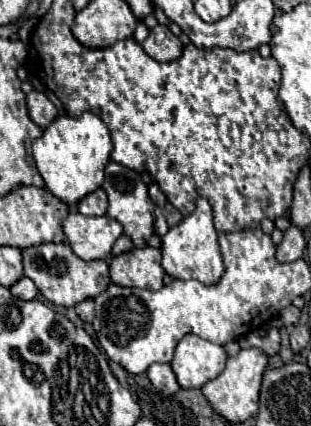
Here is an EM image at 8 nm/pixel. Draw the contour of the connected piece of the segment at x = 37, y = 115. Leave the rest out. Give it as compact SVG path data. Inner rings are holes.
M31 91L27 95L27 109L29 109L29 117L39 125L39 127L47 127L55 117L57 117L57 109L55 105L47 99L45 93L41 91Z

